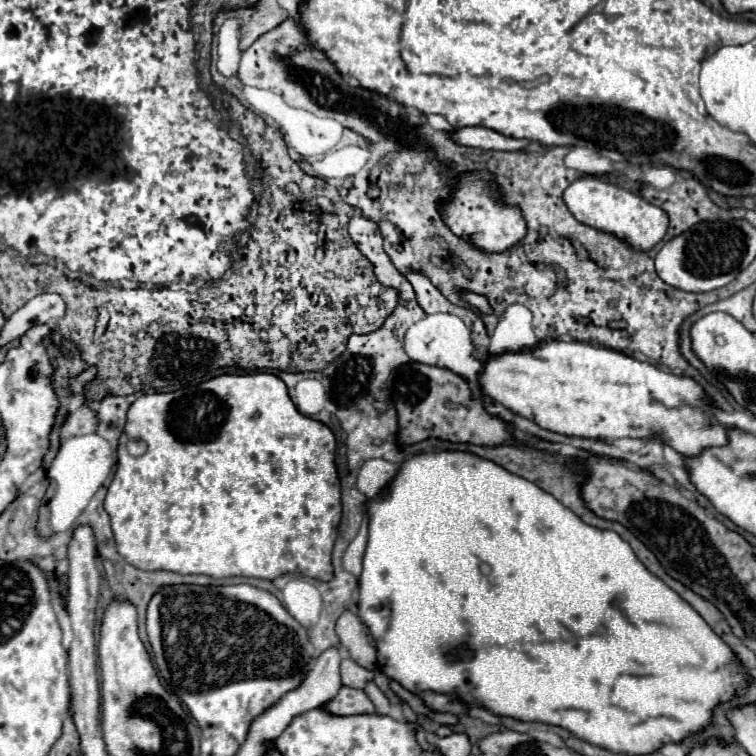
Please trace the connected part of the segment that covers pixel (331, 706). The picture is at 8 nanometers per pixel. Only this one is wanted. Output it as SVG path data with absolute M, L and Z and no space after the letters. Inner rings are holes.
M344 685L338 691L338 695L326 703L326 711L330 715L338 715L338 717L372 715L374 705L372 705L372 701L366 697L366 693L362 689L354 689L354 687Z

